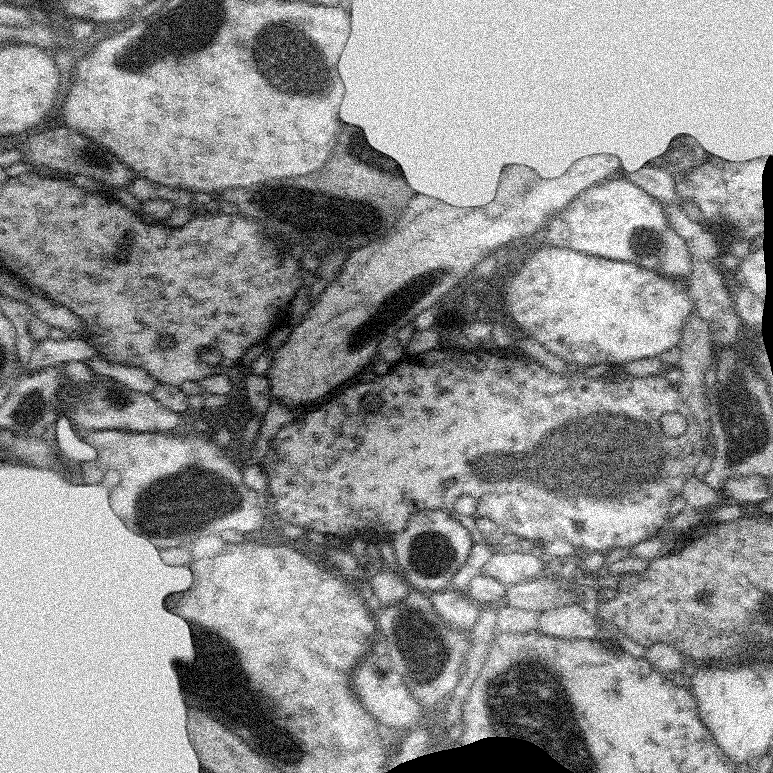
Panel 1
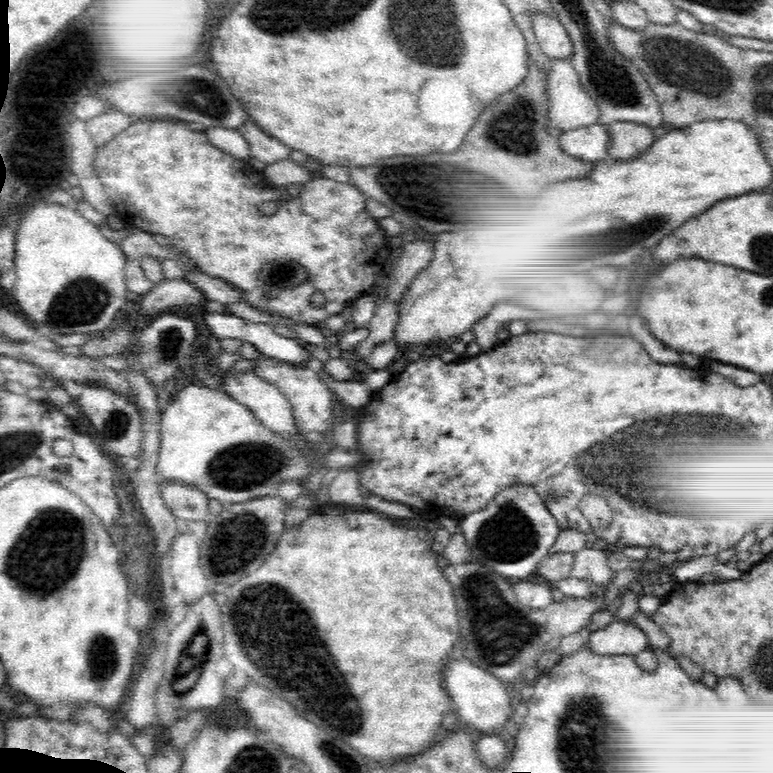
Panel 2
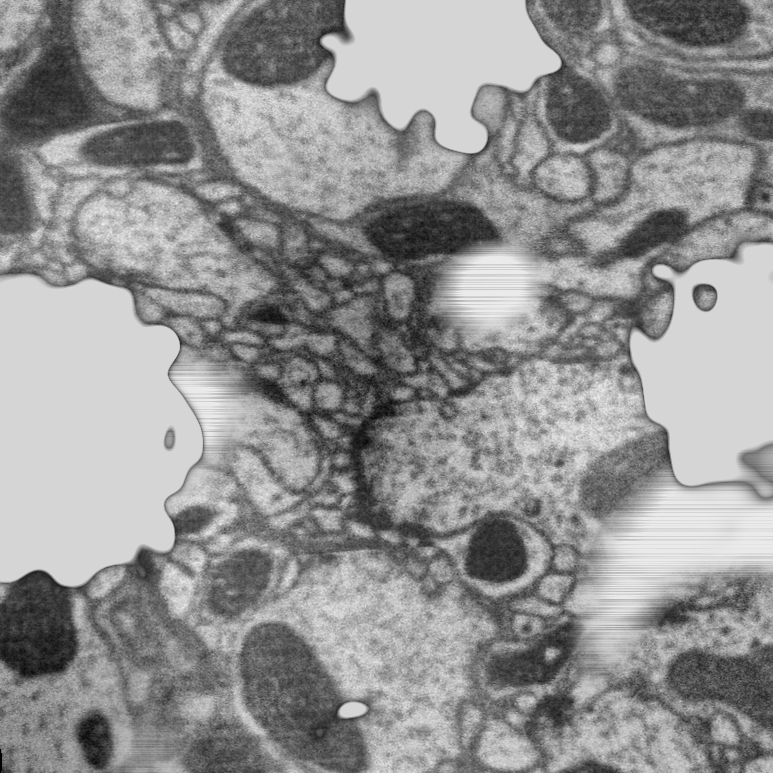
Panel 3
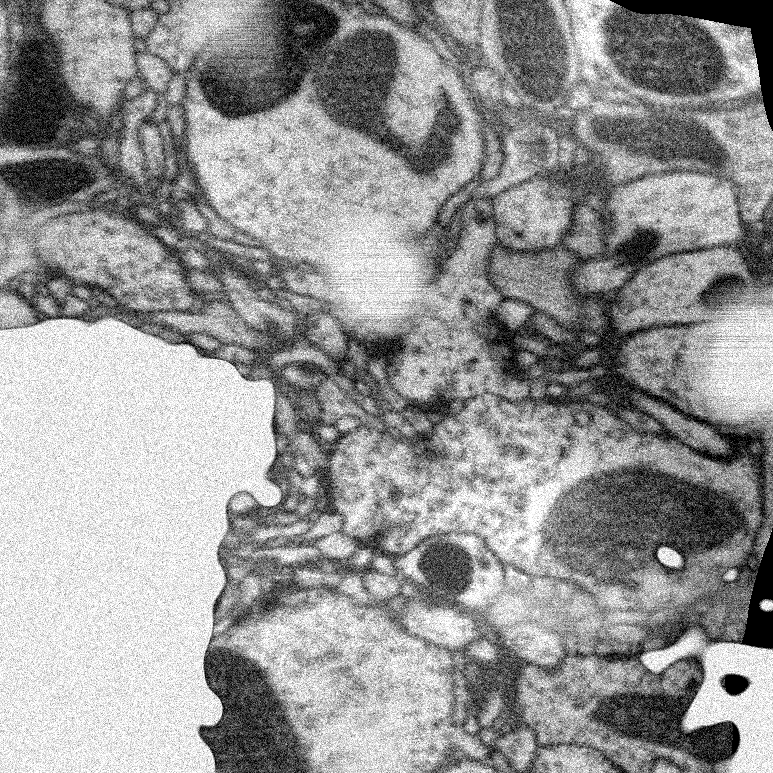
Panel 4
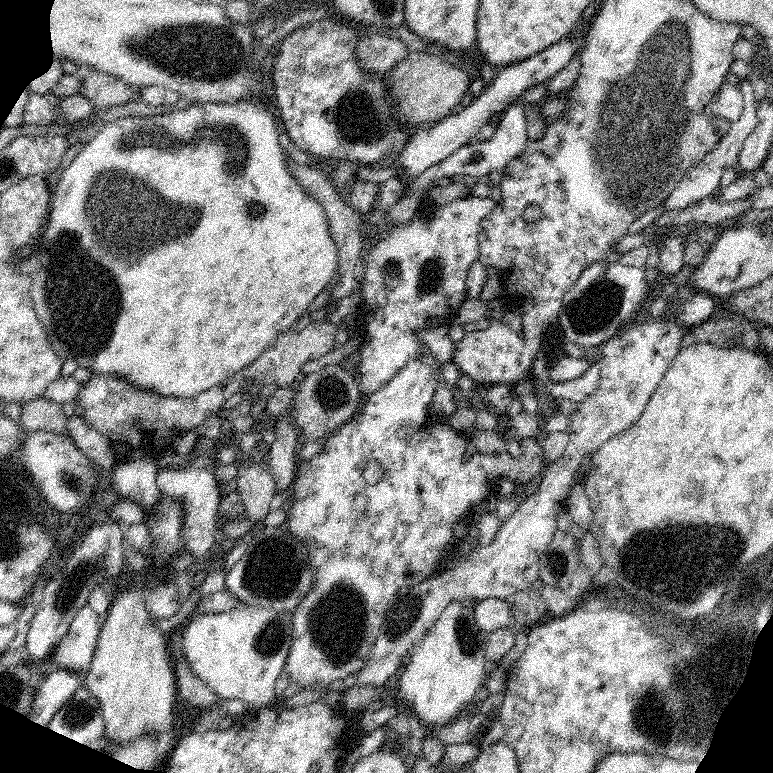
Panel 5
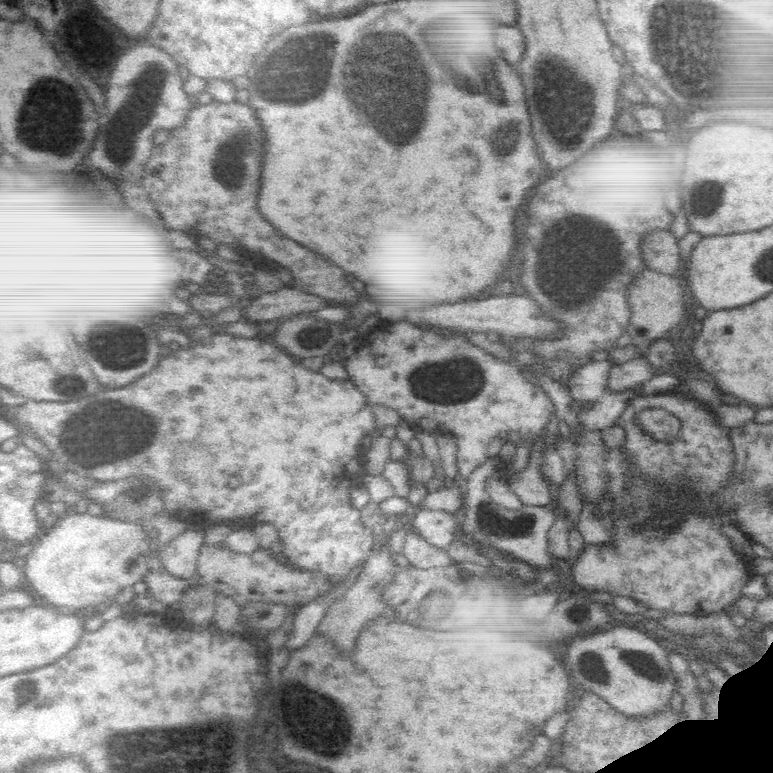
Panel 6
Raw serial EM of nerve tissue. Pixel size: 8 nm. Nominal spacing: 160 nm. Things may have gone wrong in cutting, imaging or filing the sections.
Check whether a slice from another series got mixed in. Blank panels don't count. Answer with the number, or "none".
none

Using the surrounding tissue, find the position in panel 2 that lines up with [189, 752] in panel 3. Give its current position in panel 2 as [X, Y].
[198, 708]

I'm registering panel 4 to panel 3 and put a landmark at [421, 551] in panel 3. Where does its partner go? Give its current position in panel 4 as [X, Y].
[363, 577]

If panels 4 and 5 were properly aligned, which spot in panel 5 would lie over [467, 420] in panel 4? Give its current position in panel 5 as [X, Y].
[479, 250]

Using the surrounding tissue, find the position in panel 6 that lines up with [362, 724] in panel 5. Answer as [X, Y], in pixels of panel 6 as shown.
[17, 499]

